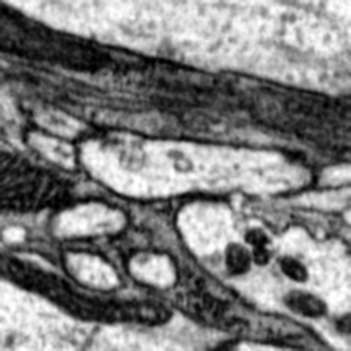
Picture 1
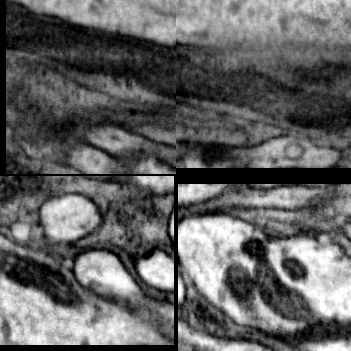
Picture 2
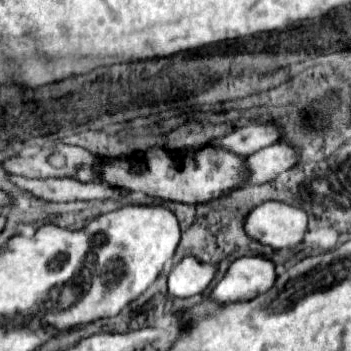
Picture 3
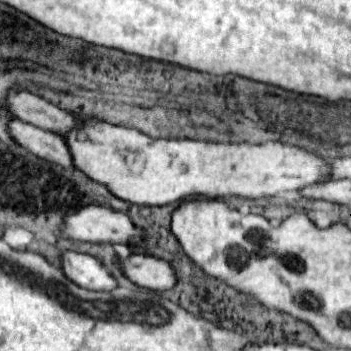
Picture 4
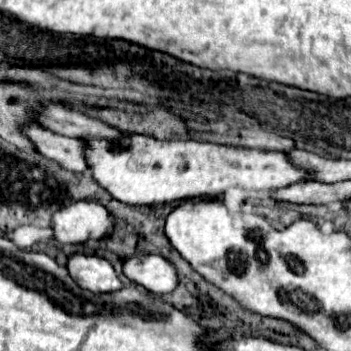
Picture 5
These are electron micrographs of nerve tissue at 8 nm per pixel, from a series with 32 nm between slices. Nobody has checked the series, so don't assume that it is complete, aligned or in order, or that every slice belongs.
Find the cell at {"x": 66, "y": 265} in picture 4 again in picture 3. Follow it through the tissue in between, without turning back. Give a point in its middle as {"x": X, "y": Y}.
{"x": 245, "y": 278}

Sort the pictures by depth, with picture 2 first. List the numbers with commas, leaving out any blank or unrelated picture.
2, 3, 5, 1, 4

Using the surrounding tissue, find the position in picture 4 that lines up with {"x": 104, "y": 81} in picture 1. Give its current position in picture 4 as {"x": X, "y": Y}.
{"x": 105, "y": 79}

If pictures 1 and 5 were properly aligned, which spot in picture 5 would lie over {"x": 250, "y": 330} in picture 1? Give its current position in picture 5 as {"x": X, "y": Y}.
{"x": 254, "y": 330}

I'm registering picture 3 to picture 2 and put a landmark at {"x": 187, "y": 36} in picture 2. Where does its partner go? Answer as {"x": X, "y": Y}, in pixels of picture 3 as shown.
{"x": 163, "y": 44}

